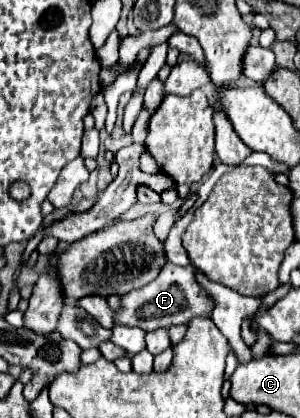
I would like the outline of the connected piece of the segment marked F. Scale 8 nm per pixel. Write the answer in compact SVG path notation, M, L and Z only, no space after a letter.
M166 263L160 275L152 283L148 283L148 287L140 287L120 297L120 307L114 311L114 325L142 327L144 331L154 331L158 327L188 323L192 317L198 317L198 315L210 317L212 307L214 307L214 301L212 297L204 295L204 291L200 289L194 277L192 265L178 267L178 265Z

